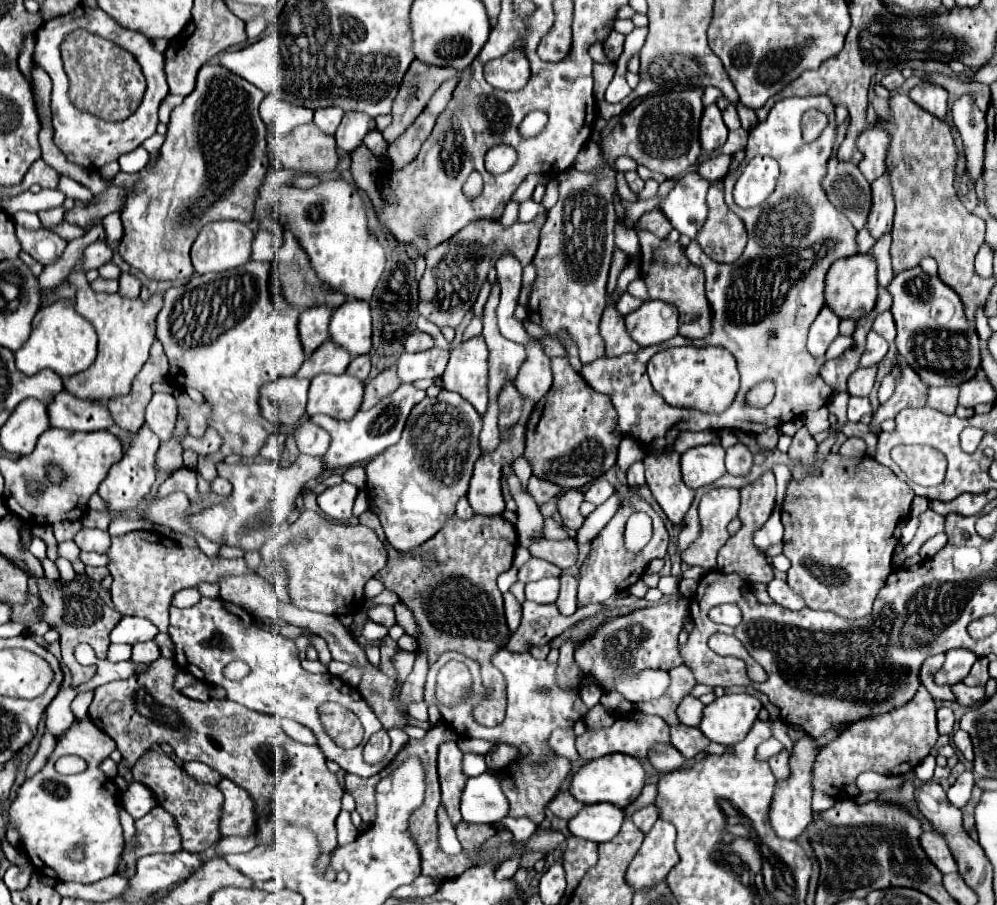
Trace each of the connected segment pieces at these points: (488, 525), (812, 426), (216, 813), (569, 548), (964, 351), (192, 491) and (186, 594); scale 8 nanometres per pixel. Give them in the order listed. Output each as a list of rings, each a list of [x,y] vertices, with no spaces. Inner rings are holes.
[[[365,511],[359,523],[373,529],[387,547],[387,565],[375,577],[387,589],[393,589],[411,609],[419,627],[419,637],[427,649],[429,667],[445,651],[457,651],[481,665],[489,665],[491,655],[503,649],[503,639],[511,635],[505,623],[503,595],[497,589],[497,577],[513,563],[517,547],[515,527],[501,515],[475,515],[467,521],[455,515],[435,537],[427,539],[415,551],[401,553],[387,543],[373,511]]]
[[[821,407],[819,411],[805,413],[801,417],[803,425],[809,429],[809,433],[814,436],[823,431],[829,431],[829,419],[827,419],[827,407]]]
[[[153,749],[143,753],[143,759],[139,759],[133,765],[133,779],[143,783],[147,789],[151,789],[157,803],[175,817],[179,833],[183,837],[185,851],[199,853],[205,851],[209,845],[213,845],[217,839],[221,839],[219,817],[221,817],[223,795],[215,785],[195,783],[169,755]]]
[[[567,537],[567,539],[539,539],[539,541],[531,543],[529,551],[535,557],[551,561],[559,569],[567,569],[567,567],[575,565],[577,563],[577,555],[579,555],[575,537]]]
[[[921,267],[895,275],[887,287],[893,297],[891,313],[897,325],[895,345],[901,357],[929,387],[961,385],[981,367],[979,337],[963,315],[963,303],[939,277],[929,277]]]
[[[187,467],[175,471],[175,473],[159,487],[159,493],[157,493],[155,499],[161,499],[161,497],[165,497],[165,495],[169,495],[169,493],[173,493],[173,491],[183,491],[183,493],[187,493],[187,497],[189,497],[191,501],[197,501],[197,473],[195,473],[193,469],[187,469]]]
[[[183,589],[183,591],[179,591],[179,593],[175,595],[173,605],[175,605],[175,607],[191,607],[191,605],[195,605],[199,599],[201,599],[201,593],[199,593],[197,589]]]

